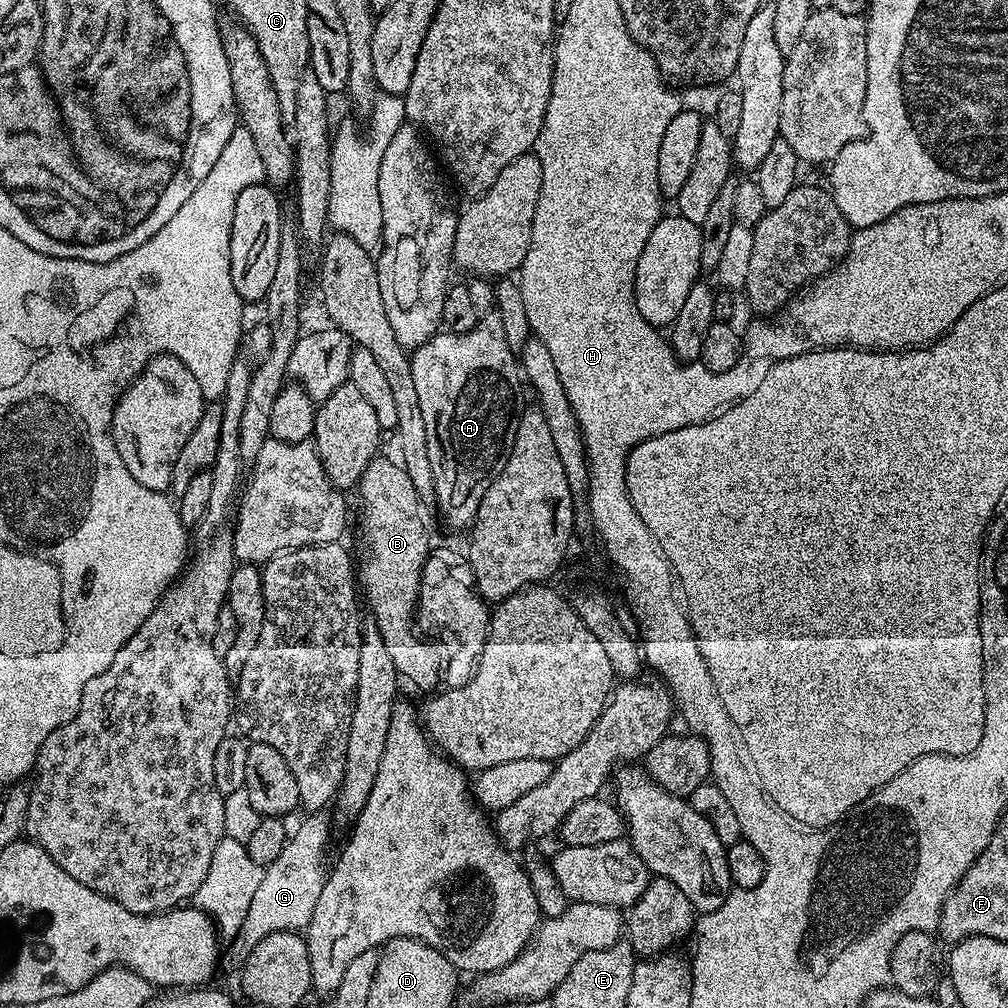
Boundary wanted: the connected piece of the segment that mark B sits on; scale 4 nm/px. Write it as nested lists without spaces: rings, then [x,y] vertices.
[[[374,459],[360,476],[360,532],[364,535],[365,556],[364,565],[358,568],[358,580],[367,611],[368,608],[372,611],[371,623],[378,626],[397,675],[408,678],[420,690],[432,692],[443,677],[444,654],[416,633],[422,570],[430,551],[428,528],[424,525],[424,516],[420,513],[422,501],[414,490],[414,482],[410,482],[410,474],[392,460]]]

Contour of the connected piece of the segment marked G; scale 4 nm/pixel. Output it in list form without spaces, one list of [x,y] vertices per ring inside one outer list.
[[[308,814],[296,828],[296,833],[289,835],[284,841],[282,854],[274,858],[272,864],[264,870],[262,882],[254,899],[250,901],[250,910],[246,914],[246,922],[242,922],[240,932],[230,942],[232,956],[236,962],[243,961],[250,950],[262,938],[275,932],[300,932],[307,929],[310,918],[314,914],[314,906],[318,903],[318,894],[322,894],[322,886],[326,879],[324,855],[328,852],[328,820],[324,814]]]

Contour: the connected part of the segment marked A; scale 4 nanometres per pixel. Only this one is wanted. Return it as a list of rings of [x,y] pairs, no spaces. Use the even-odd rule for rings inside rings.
[[[493,310],[483,313],[480,321],[468,332],[437,331],[425,344],[417,345],[410,359],[418,402],[422,405],[422,418],[426,418],[430,470],[434,474],[436,491],[435,507],[440,507],[450,527],[467,529],[478,514],[478,506],[482,506],[486,490],[490,490],[490,482],[502,474],[502,466],[506,466],[506,458],[510,458],[514,446],[514,434],[518,434],[522,371],[517,353],[510,350],[500,313]]]

